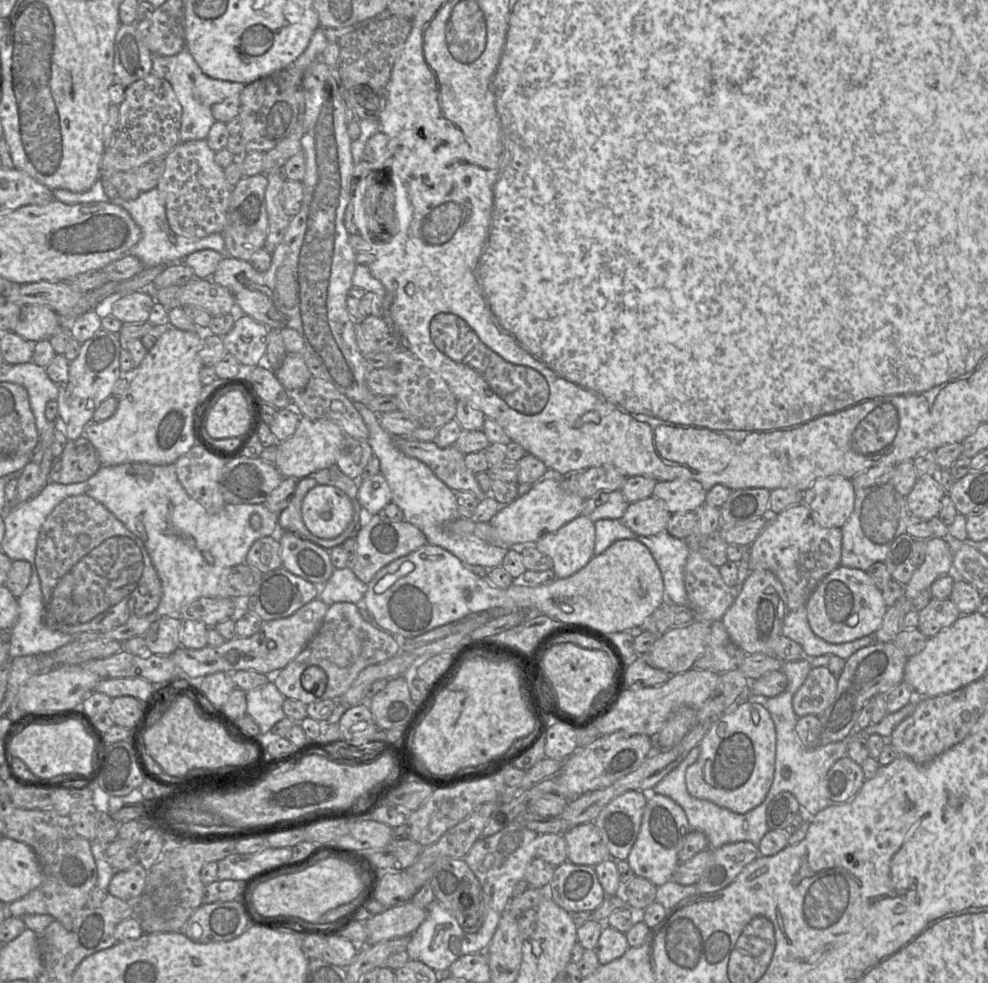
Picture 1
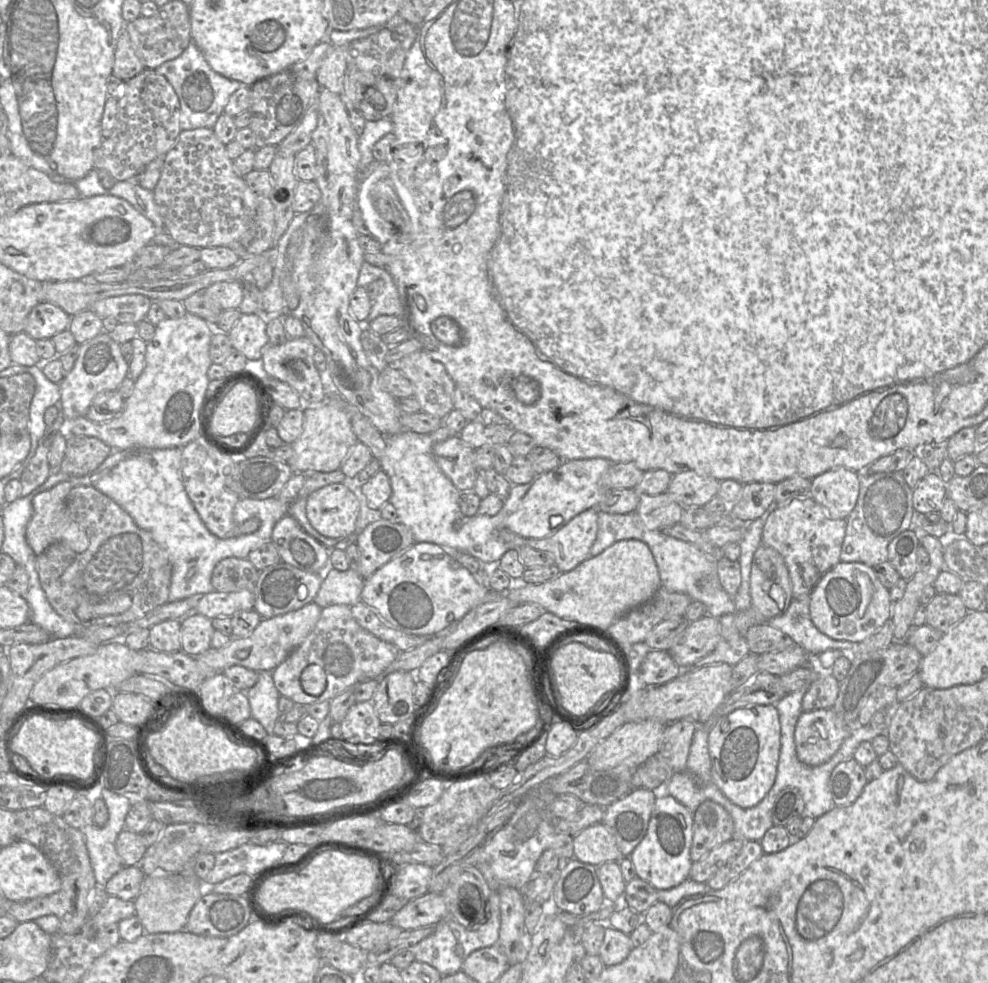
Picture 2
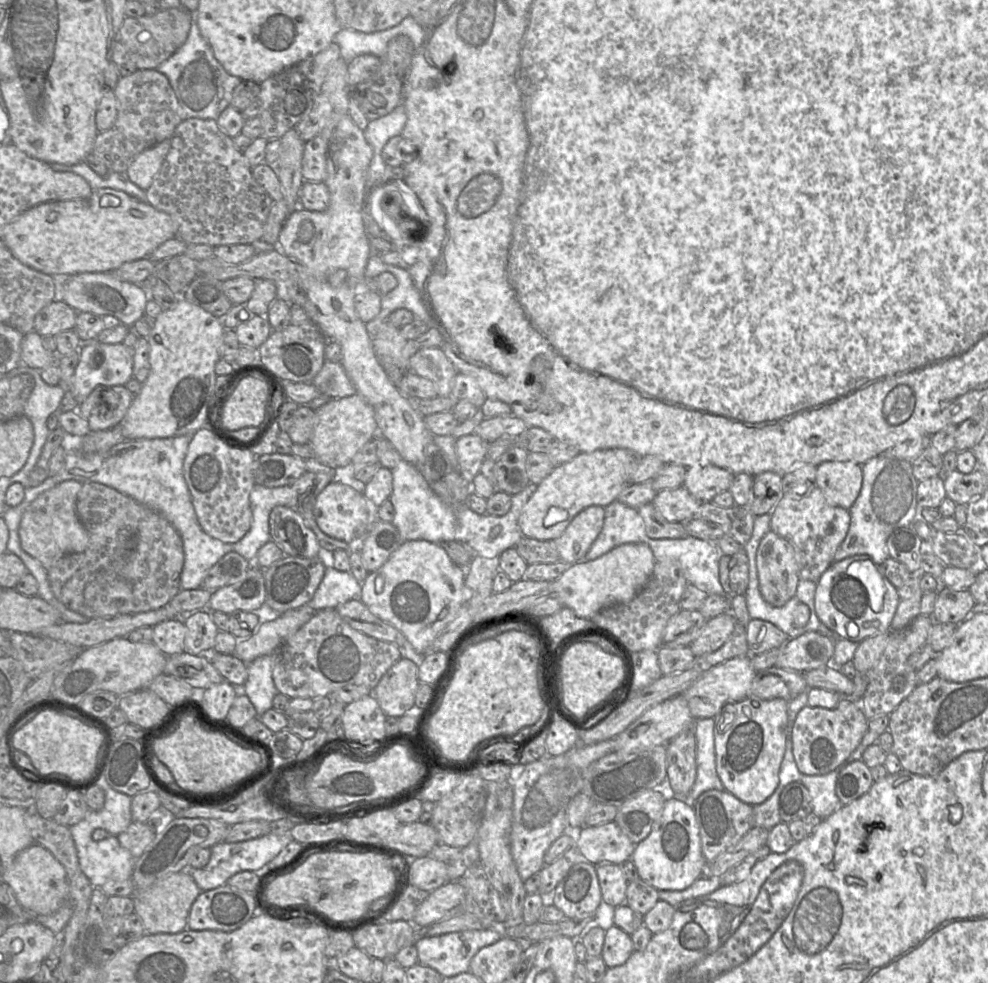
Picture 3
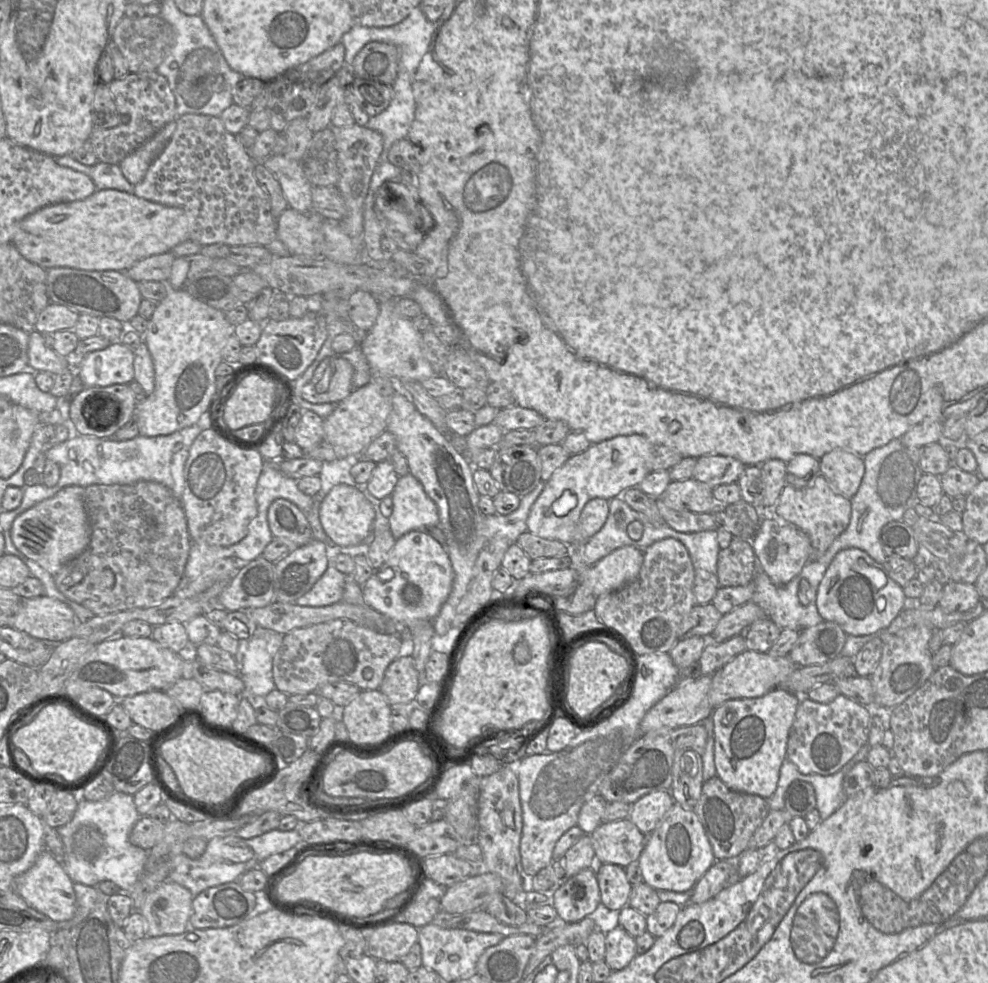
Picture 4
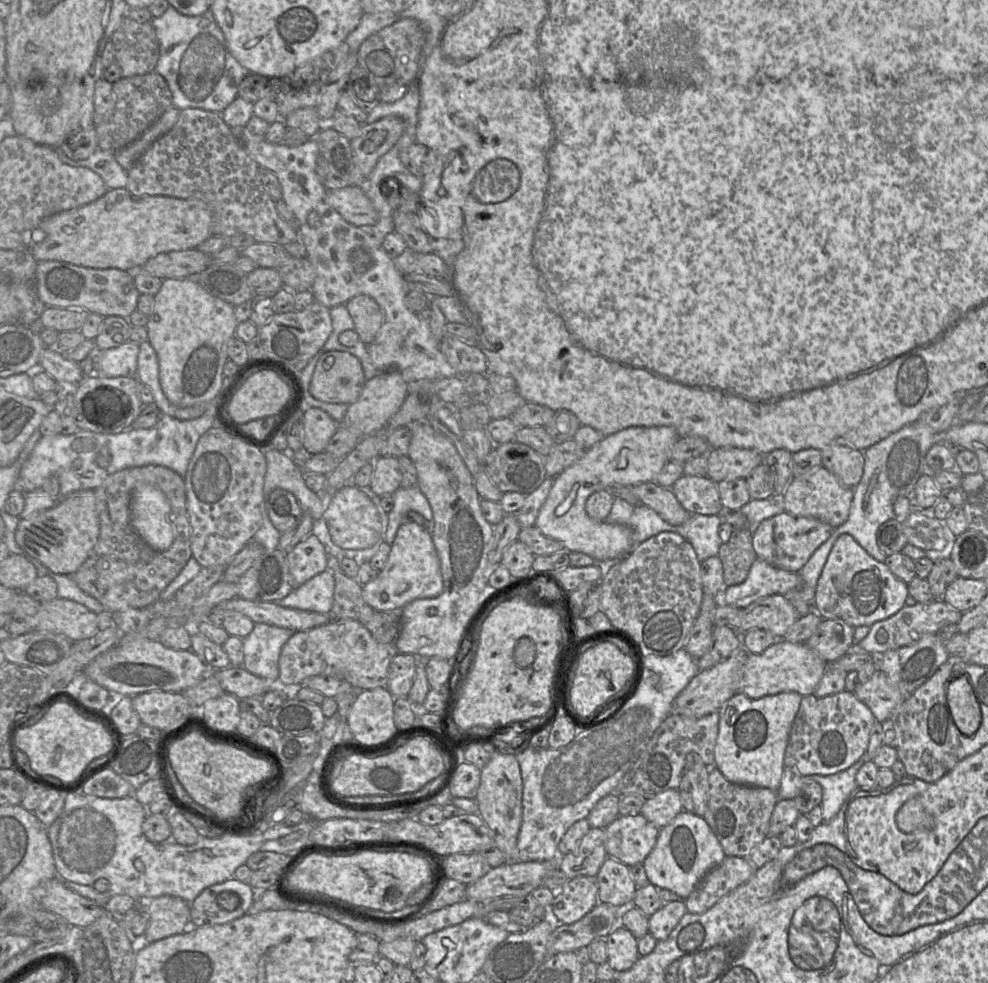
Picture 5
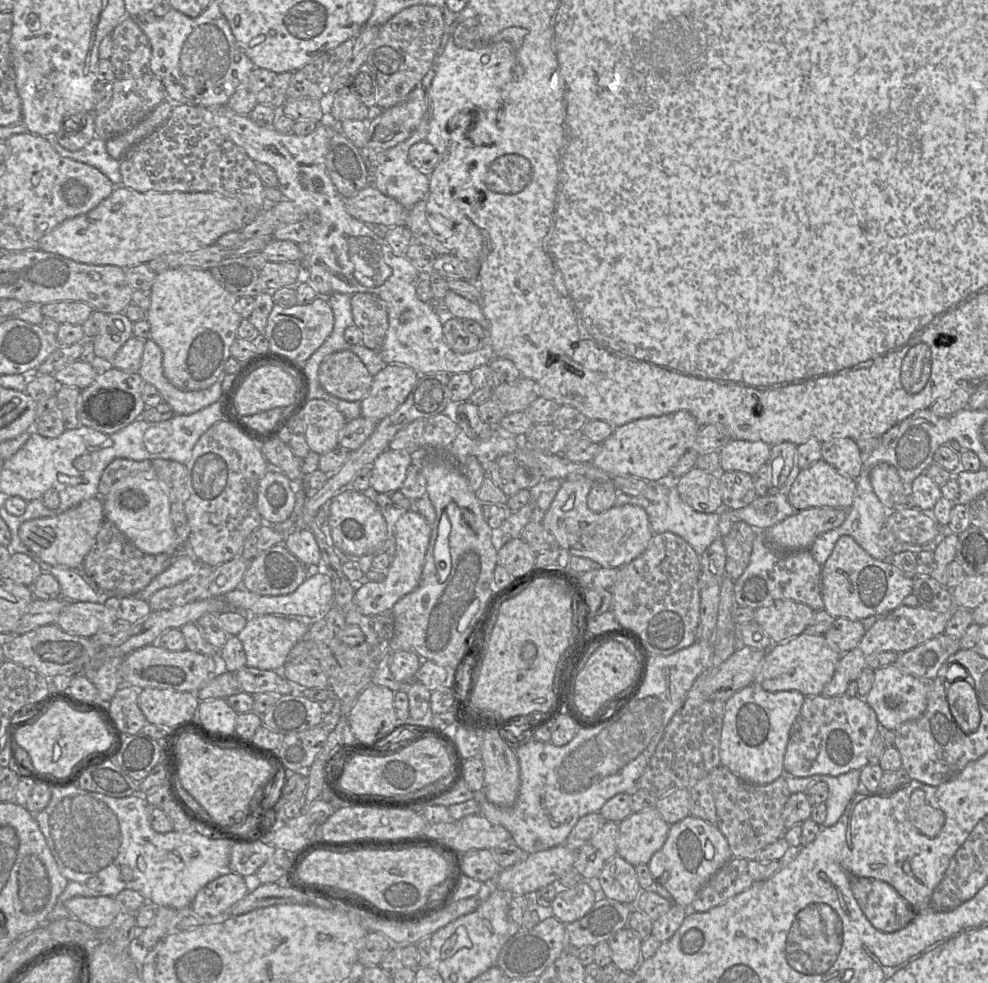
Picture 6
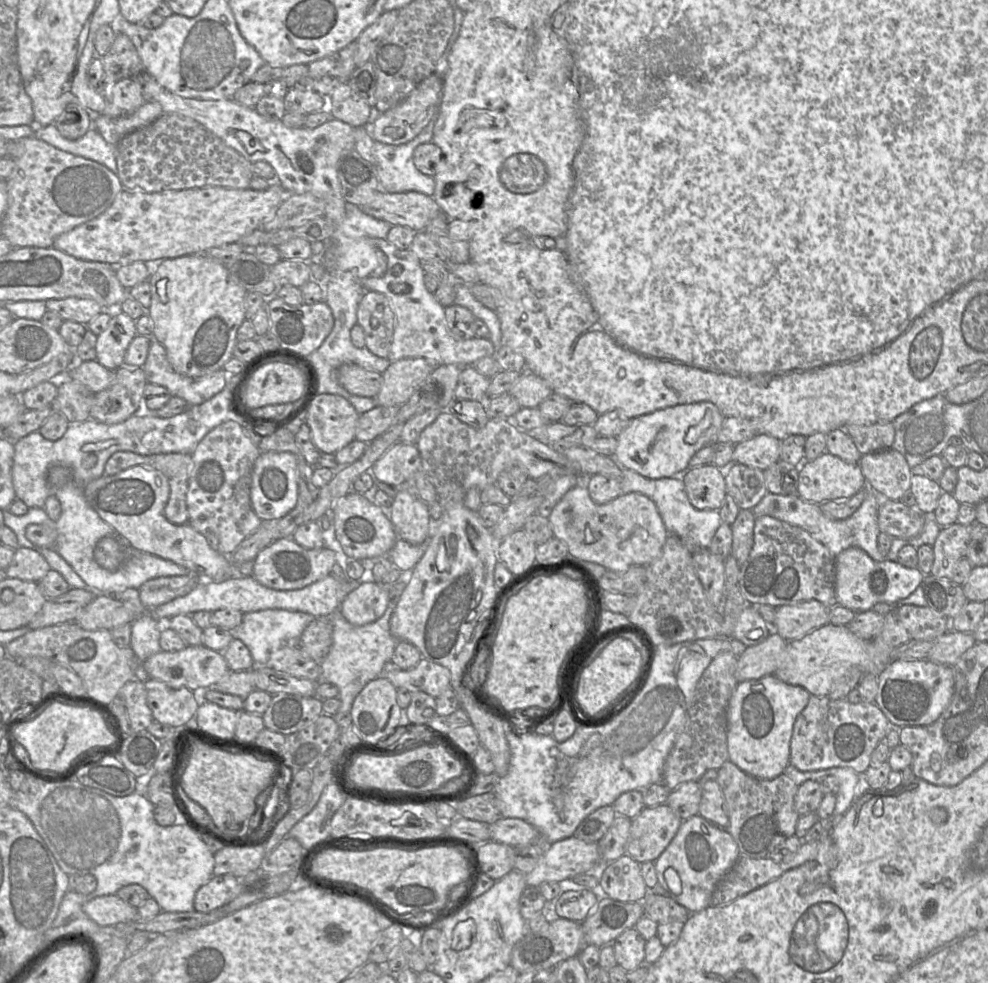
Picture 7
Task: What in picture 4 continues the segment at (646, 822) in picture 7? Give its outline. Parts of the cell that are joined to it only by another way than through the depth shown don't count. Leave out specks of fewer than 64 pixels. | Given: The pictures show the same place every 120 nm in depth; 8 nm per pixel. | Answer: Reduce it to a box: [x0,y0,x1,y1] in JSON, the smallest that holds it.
[591,818,647,868]

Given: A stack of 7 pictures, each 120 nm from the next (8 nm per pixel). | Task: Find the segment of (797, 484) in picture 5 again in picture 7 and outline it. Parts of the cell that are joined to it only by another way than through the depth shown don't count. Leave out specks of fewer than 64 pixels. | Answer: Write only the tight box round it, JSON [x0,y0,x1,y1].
[797,451,867,504]

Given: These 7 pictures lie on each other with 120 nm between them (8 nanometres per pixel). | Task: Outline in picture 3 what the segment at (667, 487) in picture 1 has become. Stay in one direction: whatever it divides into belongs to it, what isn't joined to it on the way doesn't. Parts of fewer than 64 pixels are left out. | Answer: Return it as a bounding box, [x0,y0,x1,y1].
[682,465,735,502]

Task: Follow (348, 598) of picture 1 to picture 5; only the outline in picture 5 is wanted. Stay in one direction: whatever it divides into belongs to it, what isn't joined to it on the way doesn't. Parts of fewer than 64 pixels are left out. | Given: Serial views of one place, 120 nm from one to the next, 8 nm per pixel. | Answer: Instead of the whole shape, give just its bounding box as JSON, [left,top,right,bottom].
[276,569,335,613]

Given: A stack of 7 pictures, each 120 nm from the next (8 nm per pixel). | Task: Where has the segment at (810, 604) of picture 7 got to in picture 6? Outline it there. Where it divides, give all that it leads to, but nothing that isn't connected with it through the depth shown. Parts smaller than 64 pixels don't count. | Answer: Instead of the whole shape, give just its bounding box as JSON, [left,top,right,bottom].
[754,599,814,644]

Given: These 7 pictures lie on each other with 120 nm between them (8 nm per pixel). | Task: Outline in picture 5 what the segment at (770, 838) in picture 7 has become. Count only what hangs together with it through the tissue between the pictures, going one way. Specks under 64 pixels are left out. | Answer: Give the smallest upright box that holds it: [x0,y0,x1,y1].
[703,767,778,858]

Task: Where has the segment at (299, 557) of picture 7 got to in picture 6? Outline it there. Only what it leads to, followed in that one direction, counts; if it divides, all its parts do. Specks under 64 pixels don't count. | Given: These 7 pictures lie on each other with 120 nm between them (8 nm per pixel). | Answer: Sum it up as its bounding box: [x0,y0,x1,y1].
[241,544,309,595]

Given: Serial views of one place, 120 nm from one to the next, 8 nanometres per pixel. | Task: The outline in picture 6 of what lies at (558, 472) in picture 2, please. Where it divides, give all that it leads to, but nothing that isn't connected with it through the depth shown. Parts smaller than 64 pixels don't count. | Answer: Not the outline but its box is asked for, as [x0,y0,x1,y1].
[542,410,701,568]

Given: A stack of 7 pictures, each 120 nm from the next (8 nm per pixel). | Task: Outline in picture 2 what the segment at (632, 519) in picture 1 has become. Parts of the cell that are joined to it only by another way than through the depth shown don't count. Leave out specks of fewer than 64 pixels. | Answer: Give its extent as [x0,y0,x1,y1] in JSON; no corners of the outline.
[636,492,683,531]

